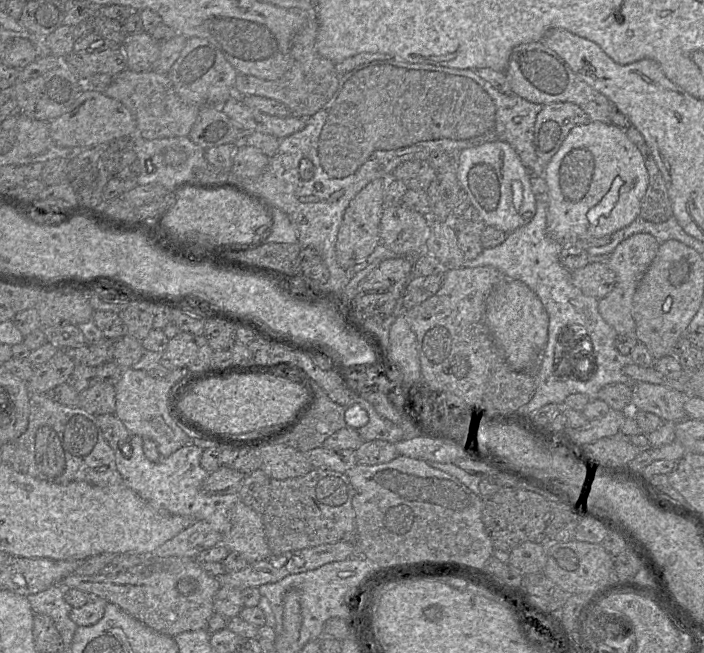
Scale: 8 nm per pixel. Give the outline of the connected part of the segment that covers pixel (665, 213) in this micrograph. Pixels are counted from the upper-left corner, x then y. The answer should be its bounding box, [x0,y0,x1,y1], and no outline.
[625,125,673,223]

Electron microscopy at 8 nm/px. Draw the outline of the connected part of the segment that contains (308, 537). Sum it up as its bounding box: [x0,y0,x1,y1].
[262,468,356,554]

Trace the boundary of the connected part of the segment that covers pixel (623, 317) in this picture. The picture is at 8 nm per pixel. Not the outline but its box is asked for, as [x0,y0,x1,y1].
[599,233,660,336]

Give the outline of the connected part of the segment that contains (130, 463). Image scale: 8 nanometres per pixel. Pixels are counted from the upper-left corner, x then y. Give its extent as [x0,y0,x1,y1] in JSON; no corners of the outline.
[114,435,240,534]

